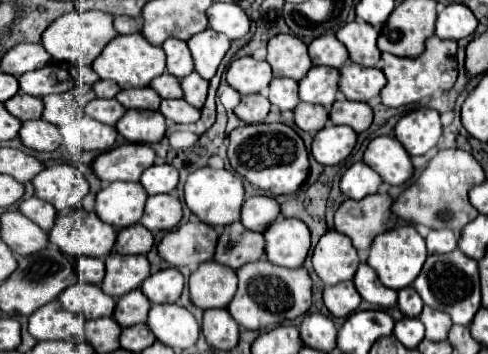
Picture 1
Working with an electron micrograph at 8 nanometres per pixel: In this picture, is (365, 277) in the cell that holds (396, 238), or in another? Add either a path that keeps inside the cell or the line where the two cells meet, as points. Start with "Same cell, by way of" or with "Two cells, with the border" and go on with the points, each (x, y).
Two cells, with the border (364, 260), (375, 271), (383, 285), (398, 292)

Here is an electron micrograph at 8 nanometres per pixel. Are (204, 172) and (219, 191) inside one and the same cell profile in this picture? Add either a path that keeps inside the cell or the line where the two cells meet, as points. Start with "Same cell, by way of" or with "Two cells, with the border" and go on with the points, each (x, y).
Same cell, by way of (207, 185)

